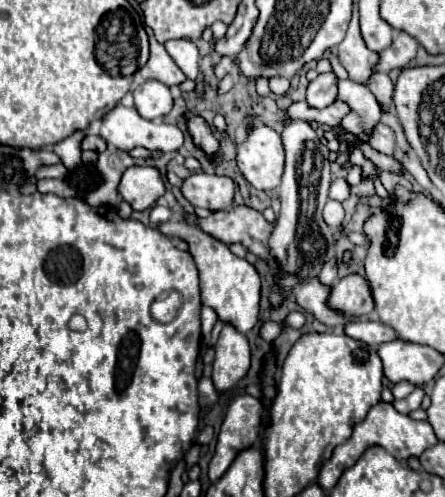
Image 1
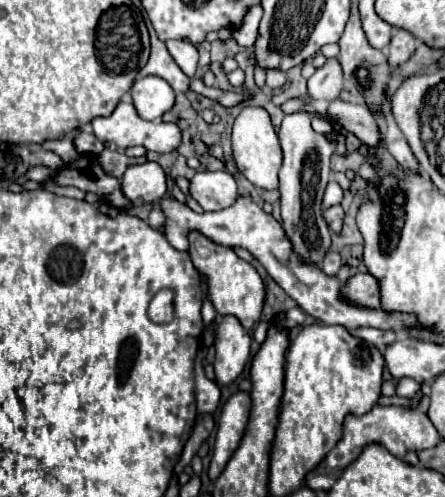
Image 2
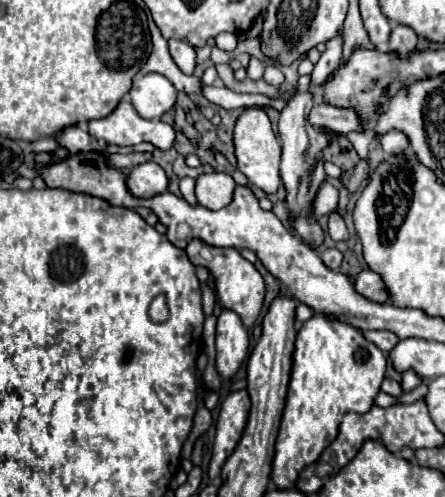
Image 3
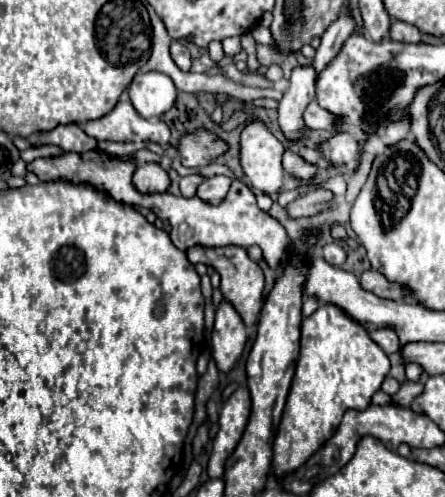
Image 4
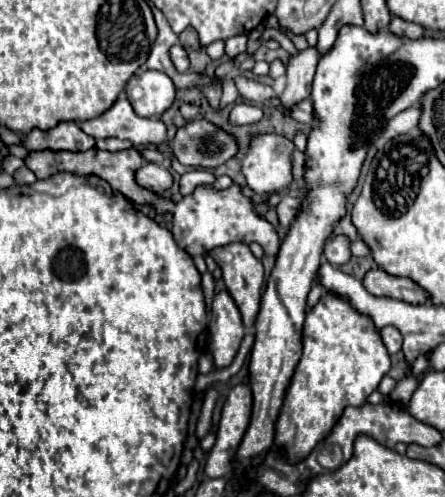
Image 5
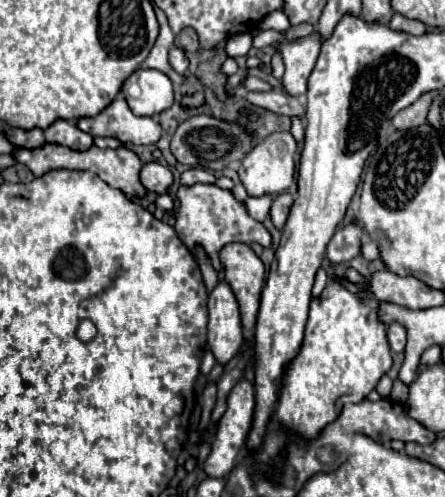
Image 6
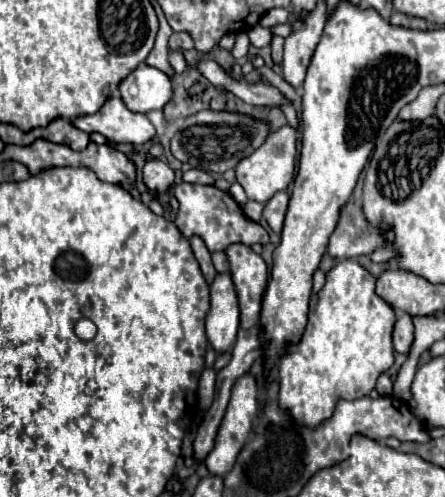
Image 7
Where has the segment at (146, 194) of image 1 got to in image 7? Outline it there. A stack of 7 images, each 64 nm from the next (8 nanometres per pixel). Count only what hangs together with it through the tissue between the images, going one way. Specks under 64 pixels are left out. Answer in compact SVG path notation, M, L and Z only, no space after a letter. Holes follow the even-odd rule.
M148 160L142 168L142 176L150 192L166 192L174 184L174 170L162 160Z

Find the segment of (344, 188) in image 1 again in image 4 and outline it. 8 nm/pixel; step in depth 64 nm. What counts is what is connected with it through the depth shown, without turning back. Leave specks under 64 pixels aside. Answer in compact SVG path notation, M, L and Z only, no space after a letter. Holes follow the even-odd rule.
M314 190L306 196L300 196L296 200L292 200L286 206L286 214L288 218L300 218L300 216L314 216L318 212L322 212L324 208L330 206L332 200L332 192L330 190Z

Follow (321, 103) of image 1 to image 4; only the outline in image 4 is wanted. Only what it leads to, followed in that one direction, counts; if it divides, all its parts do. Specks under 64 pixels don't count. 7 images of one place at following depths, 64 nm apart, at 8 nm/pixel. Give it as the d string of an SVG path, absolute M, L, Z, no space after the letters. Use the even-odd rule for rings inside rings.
M344 8L344 12L340 12L340 16L326 28L324 36L320 36L320 46L316 48L316 56L314 56L316 72L322 72L326 64L340 52L344 40L354 32L354 28L356 28L356 20L352 18L350 10Z

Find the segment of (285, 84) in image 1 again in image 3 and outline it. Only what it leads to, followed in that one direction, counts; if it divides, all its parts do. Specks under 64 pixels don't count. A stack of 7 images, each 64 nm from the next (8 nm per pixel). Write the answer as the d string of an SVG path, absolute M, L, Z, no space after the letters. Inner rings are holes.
M266 66L264 80L266 80L268 84L272 84L272 86L279 88L280 84L284 82L284 74L280 72L280 68L278 68L278 66Z

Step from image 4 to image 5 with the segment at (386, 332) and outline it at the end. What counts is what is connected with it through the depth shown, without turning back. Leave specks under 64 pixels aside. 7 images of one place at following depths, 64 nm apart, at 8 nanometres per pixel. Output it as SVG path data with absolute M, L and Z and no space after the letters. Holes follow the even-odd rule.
M386 326L386 328L380 330L380 334L382 334L382 340L384 340L390 354L396 354L402 348L402 334L400 334L398 328Z

